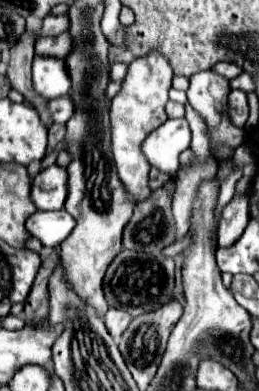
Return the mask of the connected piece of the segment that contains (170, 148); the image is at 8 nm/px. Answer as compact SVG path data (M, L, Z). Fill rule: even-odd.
M168 119L148 135L142 151L152 167L166 173L176 173L180 167L178 157L190 147L190 137L192 133L186 119Z

